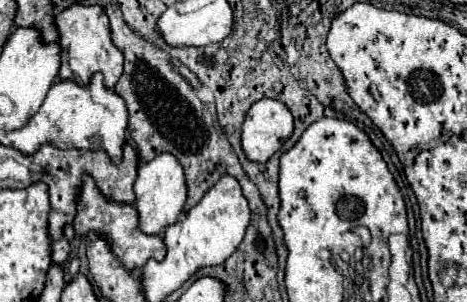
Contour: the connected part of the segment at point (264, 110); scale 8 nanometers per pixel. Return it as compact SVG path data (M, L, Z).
M260 99L246 113L242 149L248 161L268 161L294 131L294 117L282 101Z

